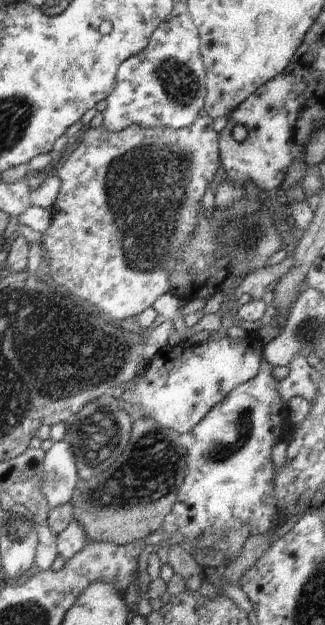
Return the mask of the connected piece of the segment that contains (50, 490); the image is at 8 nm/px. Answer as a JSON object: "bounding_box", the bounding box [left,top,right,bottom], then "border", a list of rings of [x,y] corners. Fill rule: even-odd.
{"bounding_box":[41,438,78,509],"border":[[[65,438],[45,452],[41,479],[41,489],[50,509],[71,500],[78,473],[73,448]]]}

